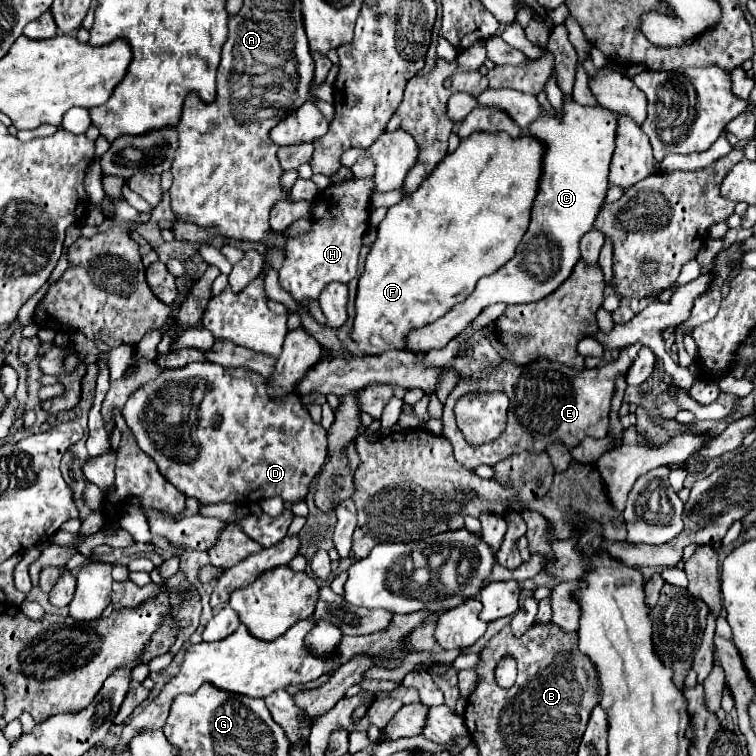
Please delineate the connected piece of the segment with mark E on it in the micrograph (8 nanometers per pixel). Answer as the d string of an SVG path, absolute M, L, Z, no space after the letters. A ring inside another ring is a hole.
M633 343L625 349L621 349L619 357L605 363L603 367L593 367L593 369L571 369L563 363L553 363L553 361L533 361L533 363L527 363L527 365L515 365L511 361L499 361L499 355L495 353L493 355L493 361L479 353L479 351L471 351L469 357L463 357L463 359L453 359L451 365L455 367L455 371L459 373L459 383L457 387L451 391L451 395L447 397L447 403L445 403L445 409L443 409L443 435L451 441L453 445L454 456L463 467L467 469L473 469L477 465L497 465L499 461L507 459L509 455L513 455L517 449L527 449L527 451L543 451L549 443L553 441L563 441L569 449L571 447L577 447L585 437L605 437L607 435L607 427L609 427L609 411L611 411L611 399L615 395L615 381L617 377L625 377L629 367L631 367L631 361L635 361L639 349L643 345L641 343ZM469 391L503 391L511 405L509 405L509 423L507 423L507 429L501 433L501 437L497 437L495 441L489 441L483 445L469 445L463 436L463 433L459 431L457 423L455 423L455 413L453 413L453 407L457 403L457 399Z

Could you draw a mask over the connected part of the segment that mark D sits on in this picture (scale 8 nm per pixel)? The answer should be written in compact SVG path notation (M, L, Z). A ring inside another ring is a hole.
M211 361L189 363L179 369L169 369L151 385L143 385L143 389L129 397L123 415L135 433L139 449L155 459L159 471L183 495L195 497L203 505L221 501L259 503L269 497L281 497L287 503L299 503L307 497L311 481L327 457L327 431L321 423L311 419L309 409L301 403L297 393L269 397L267 389L269 383L251 369L231 369ZM195 379L205 379L207 383L205 399L199 405L199 423L195 429L199 455L189 463L181 463L157 449L151 431L143 425L143 417L151 401L159 397L161 389L165 389L167 381L189 383Z

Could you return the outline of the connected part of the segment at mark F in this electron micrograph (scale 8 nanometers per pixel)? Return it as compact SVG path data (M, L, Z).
M501 131L473 133L471 137L465 137L453 153L437 163L411 197L389 207L385 219L377 227L377 241L371 245L367 255L355 299L351 337L359 343L363 353L379 355L387 349L403 349L403 335L443 317L455 303L465 301L473 293L481 277L495 273L515 255L515 249L529 227L531 207L543 173L545 151L547 147L543 141L529 135L513 139Z

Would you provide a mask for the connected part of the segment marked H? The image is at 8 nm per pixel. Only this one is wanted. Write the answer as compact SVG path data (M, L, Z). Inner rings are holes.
M351 179L327 187L325 193L321 191L313 203L311 231L301 235L299 239L287 241L287 255L279 271L279 283L301 305L305 305L307 299L317 299L319 293L331 281L349 283L357 275L361 237L369 227L371 189L373 189L371 179ZM325 207L329 211L327 225L325 225Z

